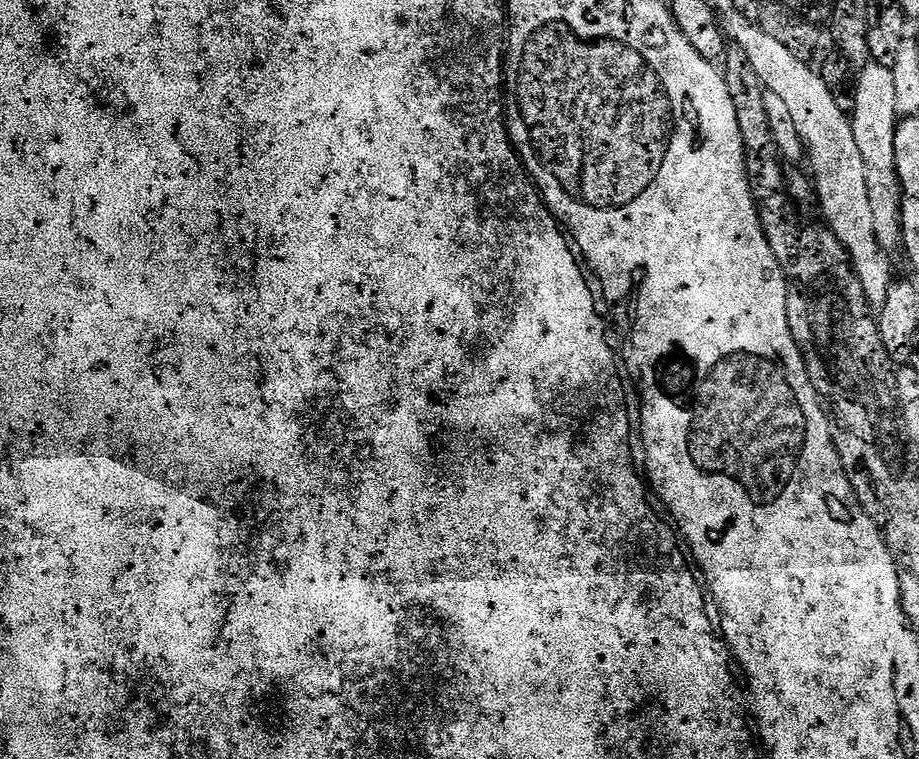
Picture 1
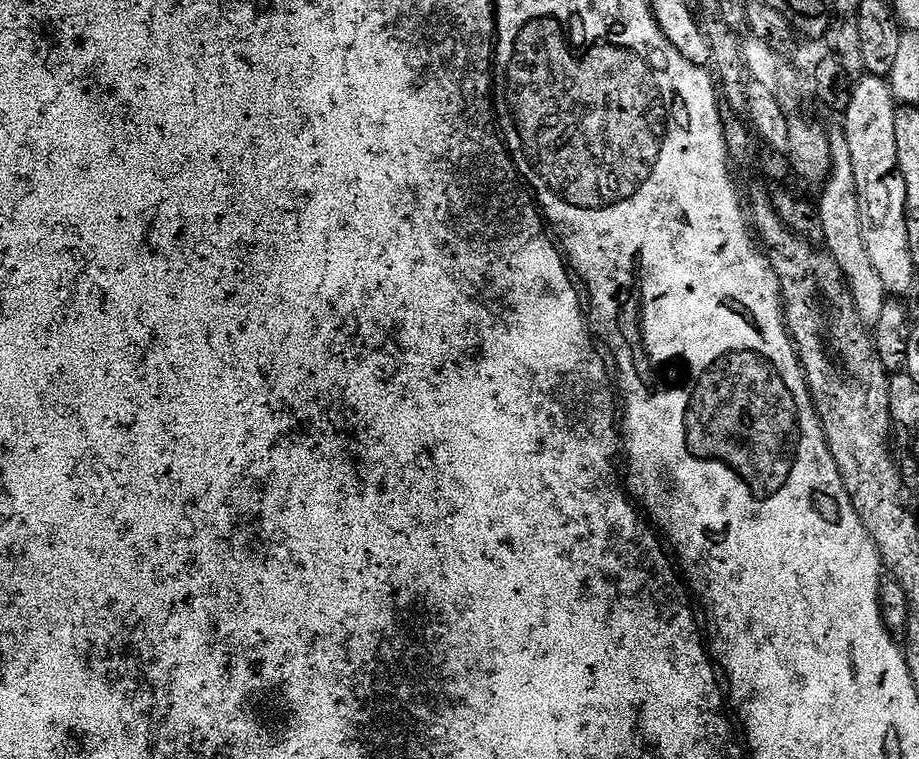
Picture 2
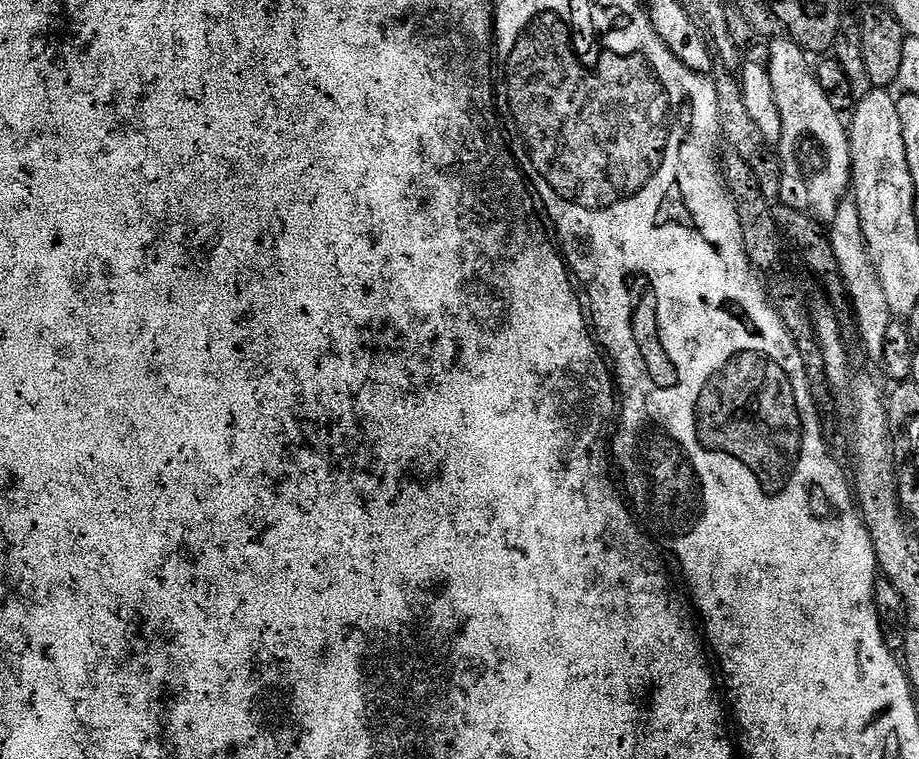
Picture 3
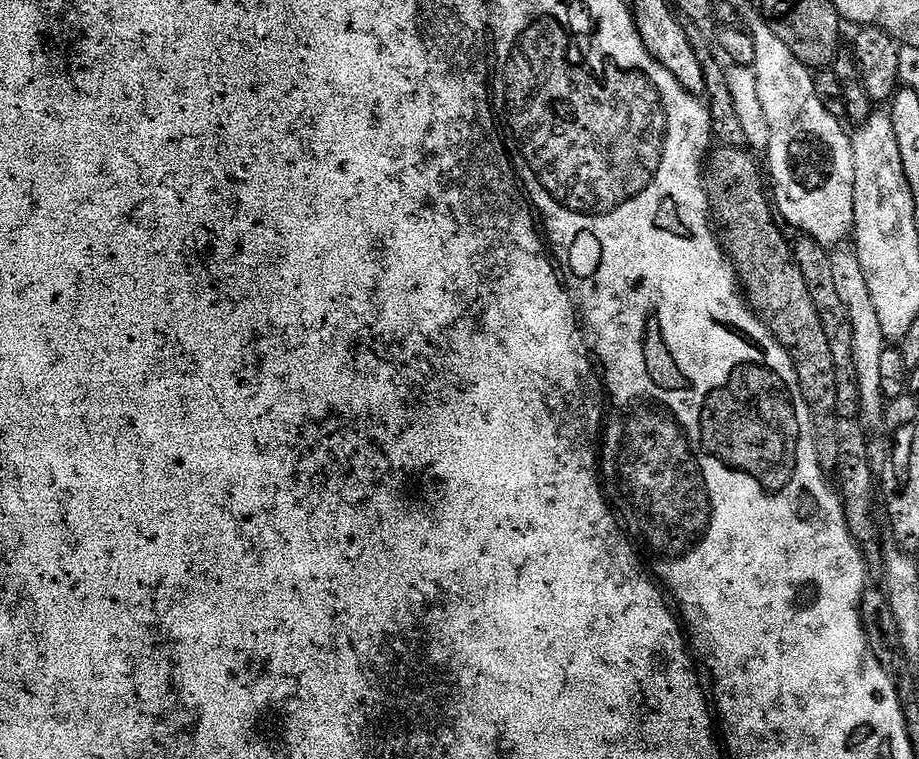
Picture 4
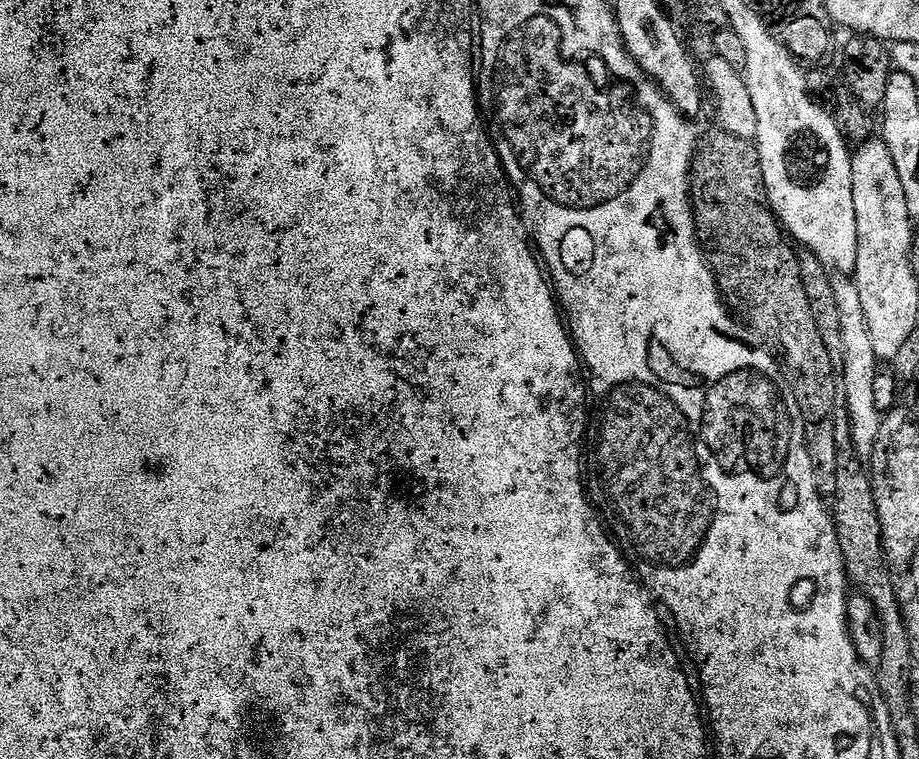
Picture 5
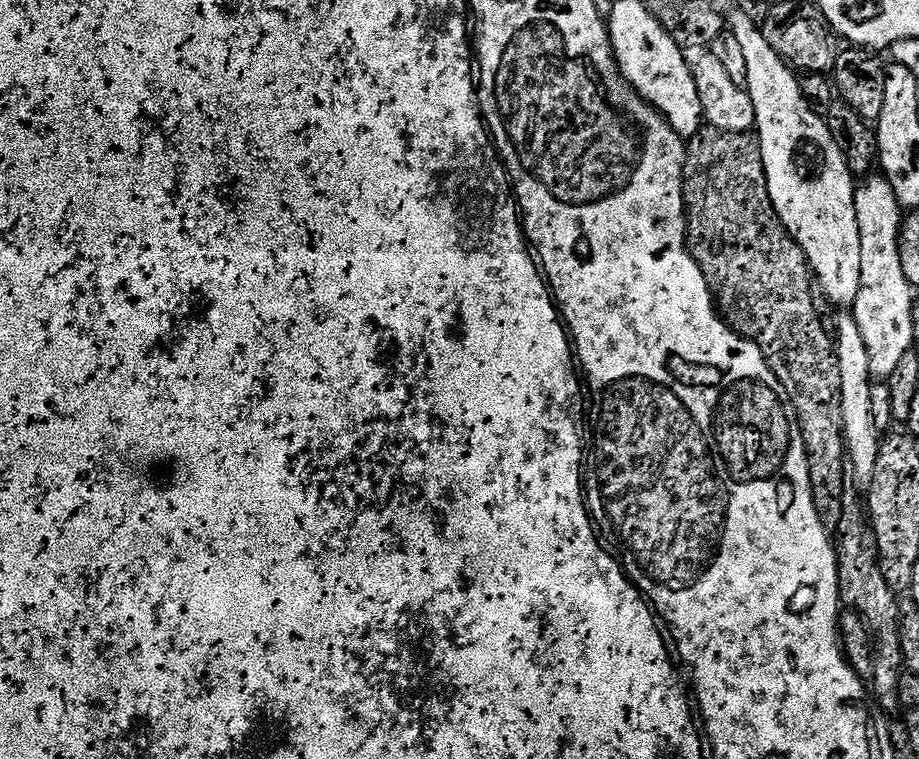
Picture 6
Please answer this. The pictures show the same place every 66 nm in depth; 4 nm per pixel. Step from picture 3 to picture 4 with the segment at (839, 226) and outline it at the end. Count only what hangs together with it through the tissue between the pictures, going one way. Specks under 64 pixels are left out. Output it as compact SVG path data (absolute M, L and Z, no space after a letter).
M850 246L838 250L833 249L830 258L836 291L849 312L853 328L853 364L857 374L861 417L869 427L875 428L880 425L880 417L882 417L886 404L880 384L880 358L886 349L886 337L880 326L877 311L874 310L868 284L866 284L866 278L855 254L855 249Z

